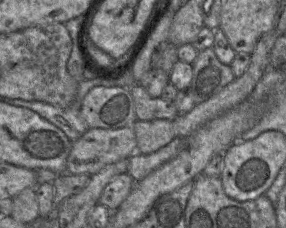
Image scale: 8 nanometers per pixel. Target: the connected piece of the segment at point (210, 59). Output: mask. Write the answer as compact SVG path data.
M212 47L198 51L192 67L190 89L195 104L208 100L236 78L231 66L223 64Z

